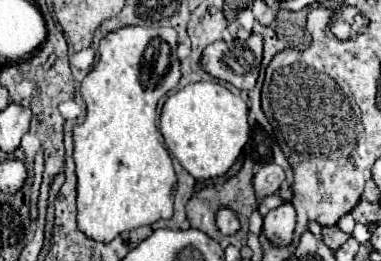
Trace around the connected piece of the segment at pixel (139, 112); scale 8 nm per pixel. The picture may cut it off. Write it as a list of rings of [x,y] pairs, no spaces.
[[[124,26],[108,32],[100,40],[100,60],[86,74],[80,86],[88,116],[84,124],[74,126],[74,160],[78,176],[78,228],[94,240],[108,242],[120,232],[154,224],[160,218],[172,218],[172,190],[176,172],[172,158],[164,148],[164,138],[156,126],[158,100],[180,82],[180,60],[176,56],[178,36],[170,26],[144,28]]]

